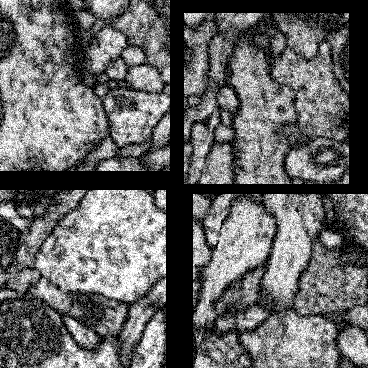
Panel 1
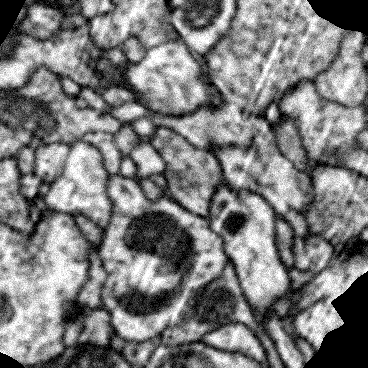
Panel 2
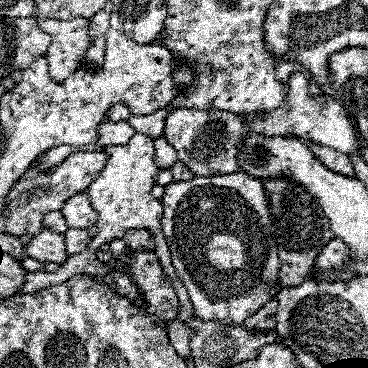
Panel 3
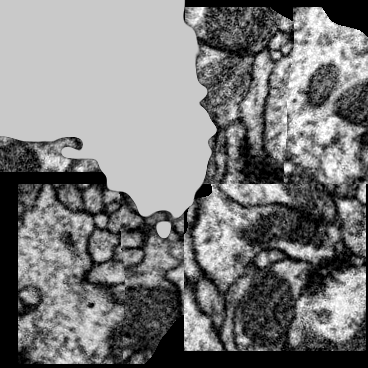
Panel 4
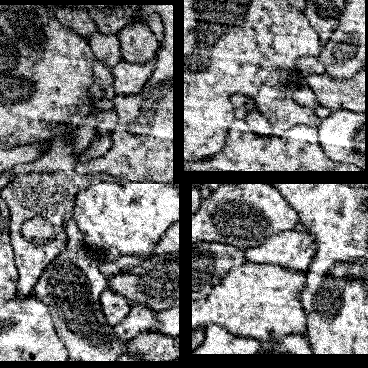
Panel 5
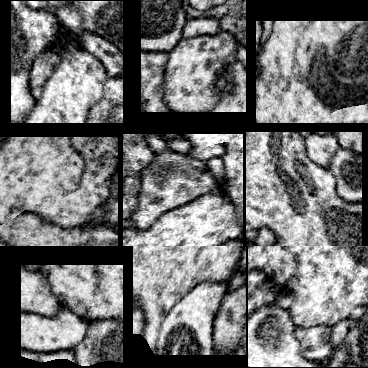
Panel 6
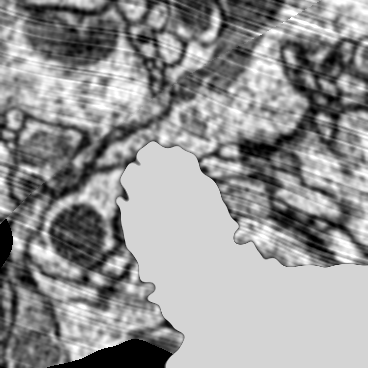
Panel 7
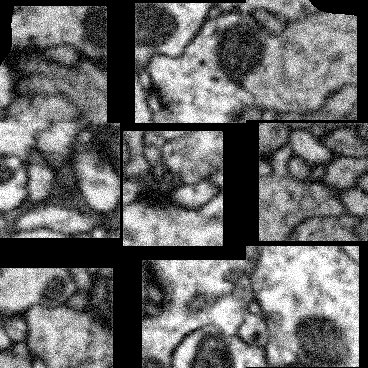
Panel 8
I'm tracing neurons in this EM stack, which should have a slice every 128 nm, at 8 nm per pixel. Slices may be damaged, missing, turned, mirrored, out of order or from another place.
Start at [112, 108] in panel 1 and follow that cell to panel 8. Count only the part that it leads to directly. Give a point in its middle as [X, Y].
[217, 268]

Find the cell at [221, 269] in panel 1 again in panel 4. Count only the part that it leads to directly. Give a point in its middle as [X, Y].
[229, 235]

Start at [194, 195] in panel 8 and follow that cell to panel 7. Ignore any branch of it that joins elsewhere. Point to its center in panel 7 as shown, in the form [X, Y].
[229, 152]

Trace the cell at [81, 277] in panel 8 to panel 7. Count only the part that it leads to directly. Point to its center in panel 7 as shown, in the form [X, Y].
[348, 83]

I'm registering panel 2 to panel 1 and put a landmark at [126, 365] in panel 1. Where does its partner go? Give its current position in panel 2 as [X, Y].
[267, 310]

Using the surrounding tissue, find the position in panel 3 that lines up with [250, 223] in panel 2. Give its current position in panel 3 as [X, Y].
[270, 145]

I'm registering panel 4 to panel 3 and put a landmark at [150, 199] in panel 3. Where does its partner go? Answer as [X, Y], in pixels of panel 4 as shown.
[40, 226]

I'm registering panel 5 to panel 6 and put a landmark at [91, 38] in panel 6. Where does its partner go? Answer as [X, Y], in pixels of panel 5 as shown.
[100, 322]

